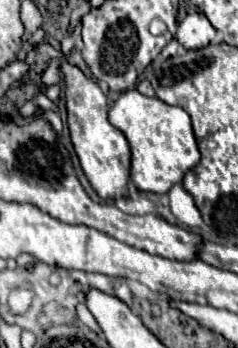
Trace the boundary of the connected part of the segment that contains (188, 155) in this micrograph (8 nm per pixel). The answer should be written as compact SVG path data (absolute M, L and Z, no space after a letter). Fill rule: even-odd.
M128 90L122 92L112 104L108 120L122 130L130 144L130 180L140 192L164 194L174 184L182 182L182 176L200 162L190 116L180 106L170 106L158 98L148 98L138 90Z

